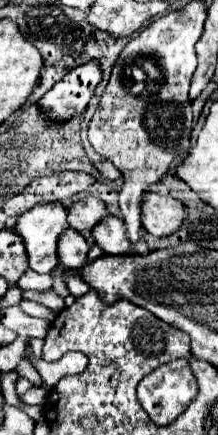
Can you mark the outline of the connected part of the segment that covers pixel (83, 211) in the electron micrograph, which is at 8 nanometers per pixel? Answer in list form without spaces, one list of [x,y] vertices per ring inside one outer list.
[[[87,196],[79,202],[73,202],[67,208],[67,212],[69,212],[69,228],[73,228],[81,234],[89,234],[91,228],[109,214],[107,206],[93,196]]]

